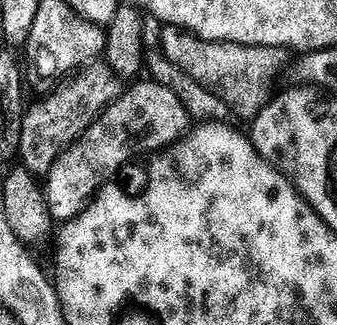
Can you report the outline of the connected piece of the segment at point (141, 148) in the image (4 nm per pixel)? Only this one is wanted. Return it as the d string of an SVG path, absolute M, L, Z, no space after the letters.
M139 81L137 84L139 86L134 86L125 91L123 93L121 98L118 98L115 100L114 103L112 103L111 106L109 106L108 109L104 111L103 114L101 114L95 122L91 126L88 127L86 131L80 137L74 141L74 143L71 144L71 146L66 147L65 150L62 151L61 154L58 155L57 158L55 158L52 165L50 165L50 170L47 171L47 173L44 175L44 181L46 181L46 184L44 183L44 193L45 193L45 202L46 202L46 209L51 214L53 221L55 223L61 224L63 222L70 222L71 219L77 216L79 212L82 211L83 207L86 206L86 203L90 201L91 198L94 197L95 194L97 194L98 190L104 186L107 185L111 181L110 178L113 176L114 173L117 172L117 170L122 170L125 168L126 165L129 164L130 161L133 160L133 158L138 158L141 156L141 154L150 154L149 156L154 156L159 153L163 149L163 147L169 148L174 145L175 142L178 141L179 138L183 137L187 133L188 125L186 126L186 118L188 119L188 114L185 109L180 105L179 99L175 97L173 93L166 94L166 90L162 86L157 86L154 82L142 82Z

